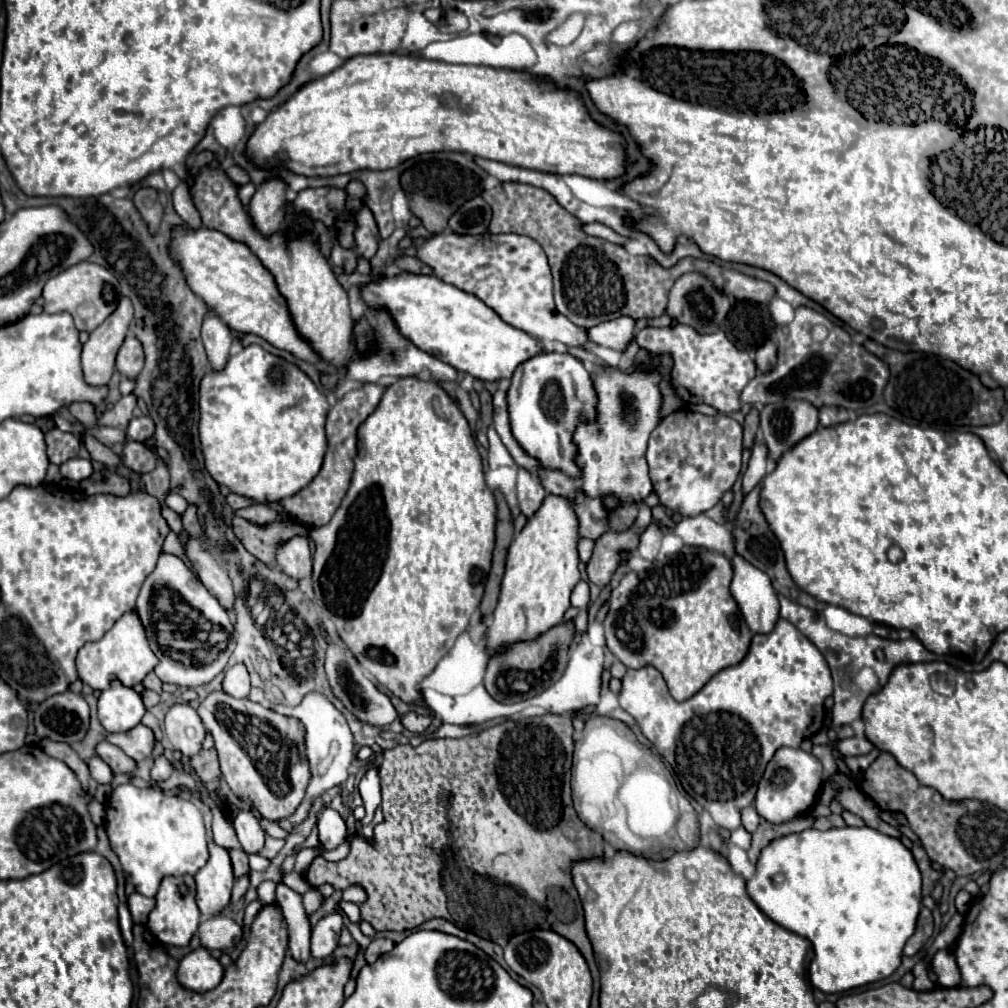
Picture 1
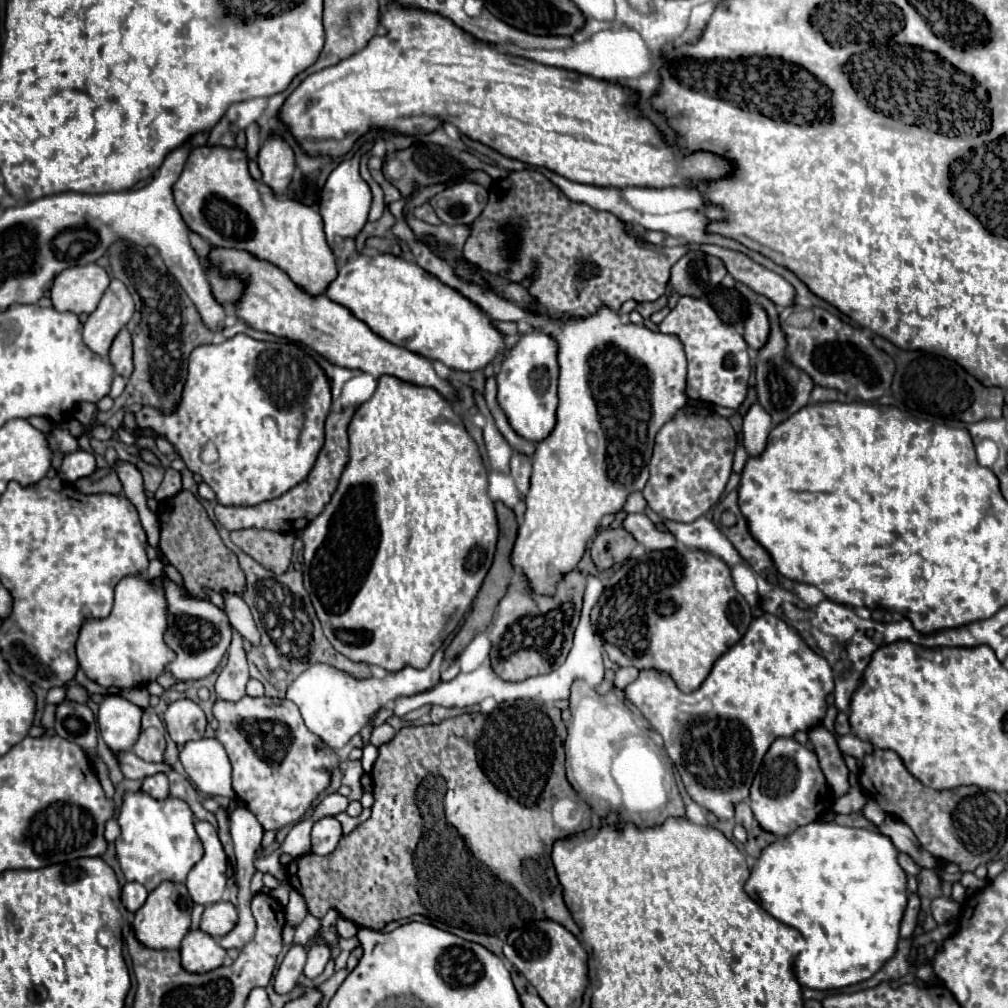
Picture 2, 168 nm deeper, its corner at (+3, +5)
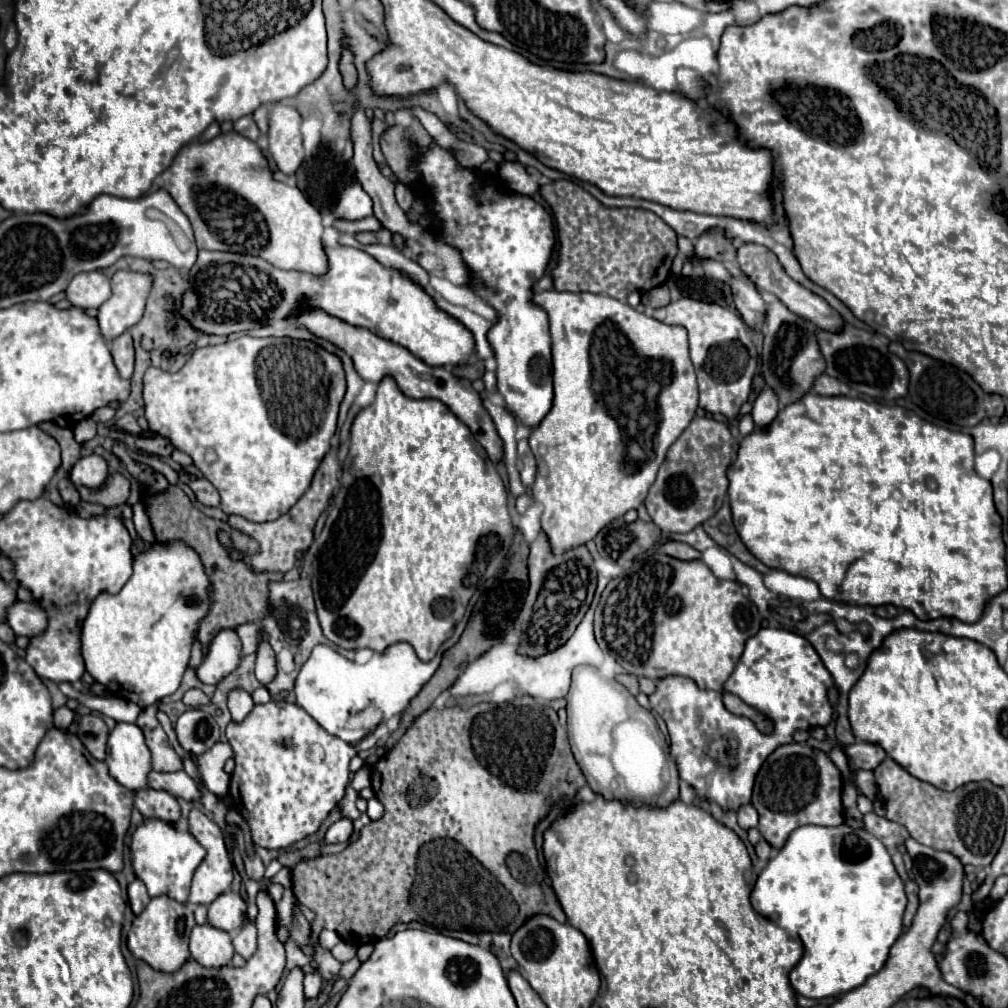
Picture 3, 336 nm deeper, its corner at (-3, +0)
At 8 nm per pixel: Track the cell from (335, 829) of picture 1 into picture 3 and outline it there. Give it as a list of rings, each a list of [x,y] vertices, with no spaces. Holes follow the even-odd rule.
[[[341,818],[339,822],[335,822],[335,824],[331,824],[331,826],[327,828],[323,842],[325,842],[325,844],[341,844],[341,842],[347,842],[349,836],[351,836],[351,832],[353,832],[351,820]]]

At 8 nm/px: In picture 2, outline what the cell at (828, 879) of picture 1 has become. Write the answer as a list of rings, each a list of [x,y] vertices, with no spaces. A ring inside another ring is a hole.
[[[815,821],[815,823],[809,823],[809,825],[803,825],[799,829],[795,829],[789,837],[783,837],[783,839],[777,839],[775,843],[771,843],[769,847],[763,849],[761,857],[757,859],[757,865],[751,869],[751,877],[747,879],[745,883],[745,891],[751,899],[755,899],[767,913],[771,913],[777,921],[789,925],[789,927],[795,927],[807,941],[809,949],[801,951],[795,961],[793,961],[793,971],[795,971],[795,979],[809,987],[809,989],[843,989],[847,985],[855,985],[859,981],[865,981],[869,977],[873,977],[887,959],[891,959],[895,955],[895,949],[897,949],[897,941],[899,941],[899,923],[901,923],[901,917],[903,917],[903,911],[907,907],[907,875],[905,871],[899,867],[897,863],[897,849],[893,847],[891,839],[887,839],[885,835],[881,833],[873,833],[869,829],[853,829],[853,827],[843,827],[843,825],[837,825],[837,823],[821,823],[821,821]]]

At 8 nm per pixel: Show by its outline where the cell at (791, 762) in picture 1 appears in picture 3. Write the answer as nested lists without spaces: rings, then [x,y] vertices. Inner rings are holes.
[[[791,742],[779,746],[761,766],[751,804],[759,812],[759,832],[773,846],[781,848],[789,834],[805,824],[839,826],[843,824],[841,804],[841,774],[829,756],[821,750],[813,750],[807,744]]]

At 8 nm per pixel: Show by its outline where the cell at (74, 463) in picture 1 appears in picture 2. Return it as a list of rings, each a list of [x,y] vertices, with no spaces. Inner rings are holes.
[[[77,449],[77,451],[67,453],[63,457],[59,475],[65,481],[71,481],[73,483],[73,481],[77,481],[81,477],[89,477],[93,471],[95,471],[95,457],[93,457],[93,453],[87,453],[83,449]]]

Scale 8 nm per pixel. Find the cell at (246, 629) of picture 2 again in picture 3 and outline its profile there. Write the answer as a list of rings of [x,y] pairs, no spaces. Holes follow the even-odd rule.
[[[261,638],[257,646],[257,662],[255,662],[255,676],[261,684],[269,684],[275,676],[275,652],[269,644],[269,640]]]

